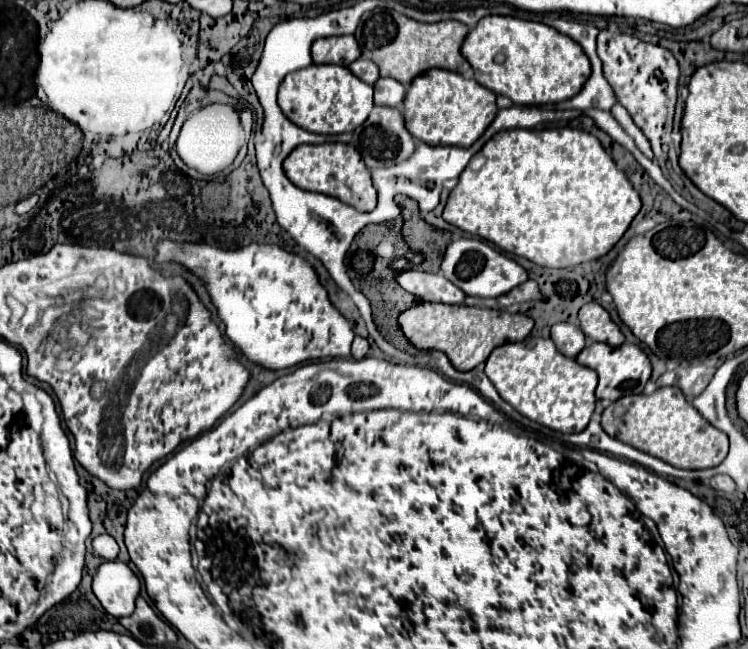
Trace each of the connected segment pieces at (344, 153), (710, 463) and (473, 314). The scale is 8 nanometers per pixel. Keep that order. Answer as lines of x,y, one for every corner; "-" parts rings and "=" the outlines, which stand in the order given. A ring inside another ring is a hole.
345,143
299,145
287,155
283,169
293,185
307,191
317,191
337,197
343,203
355,207
357,211
373,211
373,207
377,205
377,191
371,183
369,169
365,167
361,153
353,145
345,145
=
661,387
651,395
627,395
603,411
601,427
615,439
629,443
679,469
709,469
719,465
729,451
723,431
707,423
683,397
679,387
=
417,303
399,315
399,327
417,349
443,351
457,371
471,371
473,367
485,363
495,347
525,339
533,329
533,319
523,313
507,313
499,309

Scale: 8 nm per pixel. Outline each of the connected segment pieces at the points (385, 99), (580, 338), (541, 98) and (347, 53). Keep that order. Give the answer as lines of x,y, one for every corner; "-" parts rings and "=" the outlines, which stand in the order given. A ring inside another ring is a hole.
377,79
373,89
375,89
375,105
399,107
405,97
405,87
395,79
=
555,323
551,327
551,339
555,341
557,349
567,357
577,357
587,345
587,339
585,335
581,335
581,329
571,323
=
487,15
483,17
465,37
461,47
463,57
471,63
475,71
475,81
483,87
491,89
497,95
509,97
517,105
543,105
543,103
559,103
571,99
581,91
585,79
589,77
589,59
583,55
581,47
561,35
557,29
539,23
539,21
523,21
511,15
=
353,35
325,37
313,43
311,57
313,57
313,63
335,63
335,65
347,67
359,57
359,47

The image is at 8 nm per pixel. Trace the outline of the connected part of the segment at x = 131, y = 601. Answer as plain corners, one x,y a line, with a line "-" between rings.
105,561
93,577
93,593
113,617
125,617
135,611
135,599
141,583
137,575
119,561

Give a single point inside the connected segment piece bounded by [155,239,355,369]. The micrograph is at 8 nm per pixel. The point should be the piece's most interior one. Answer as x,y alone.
275,310

